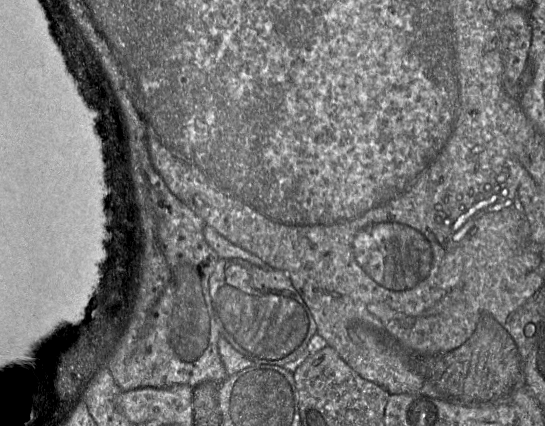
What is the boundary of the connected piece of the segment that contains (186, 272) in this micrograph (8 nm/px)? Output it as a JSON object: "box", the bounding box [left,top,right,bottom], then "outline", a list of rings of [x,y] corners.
{"box":[108,88,228,391],"outline":[[[116,88],[113,91],[127,134],[129,172],[140,213],[144,250],[133,316],[126,334],[108,362],[108,368],[122,391],[175,385],[196,388],[205,382],[221,383],[228,378],[228,374],[218,351],[221,335],[209,289],[210,277],[220,258],[205,239],[205,222],[170,191],[154,168],[147,141],[148,125],[134,99],[128,92],[118,92]]]}

